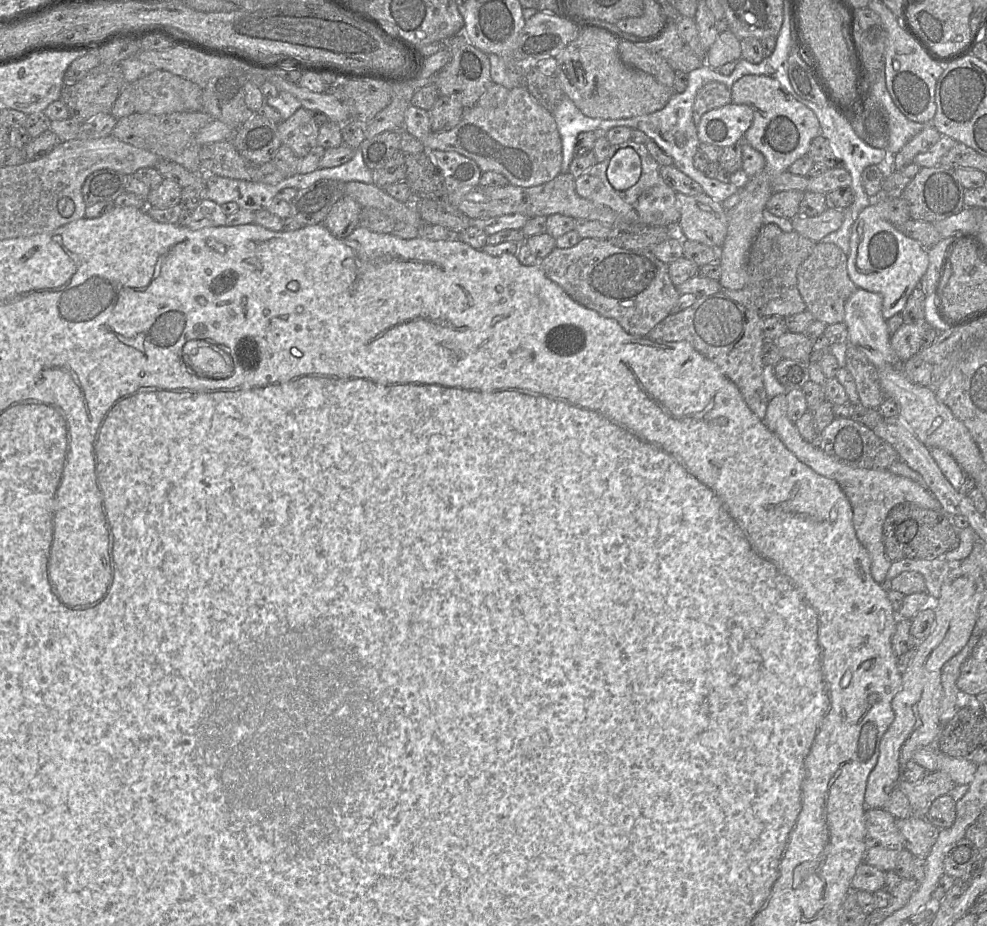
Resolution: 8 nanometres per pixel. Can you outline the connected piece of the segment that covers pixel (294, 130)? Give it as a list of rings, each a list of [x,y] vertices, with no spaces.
[[[300,107],[288,119],[278,124],[281,144],[288,146],[298,158],[306,156],[317,144],[319,126],[310,111]]]

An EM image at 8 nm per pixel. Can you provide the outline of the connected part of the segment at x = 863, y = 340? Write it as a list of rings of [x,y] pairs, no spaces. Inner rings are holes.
[[[857,288],[845,303],[844,323],[848,330],[848,344],[859,349],[876,367],[900,366],[902,362],[890,344],[891,335],[887,320],[882,316],[882,296],[878,293]]]

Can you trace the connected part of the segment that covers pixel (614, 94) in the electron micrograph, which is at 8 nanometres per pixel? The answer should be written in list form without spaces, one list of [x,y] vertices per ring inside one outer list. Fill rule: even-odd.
[[[581,29],[578,37],[555,57],[557,67],[554,76],[559,86],[587,117],[625,119],[650,114],[662,109],[674,93],[673,88],[661,84],[652,75],[626,66],[619,57],[619,41],[620,38],[601,29]]]

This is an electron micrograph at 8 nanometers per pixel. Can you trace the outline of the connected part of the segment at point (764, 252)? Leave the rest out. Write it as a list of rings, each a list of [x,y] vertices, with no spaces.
[[[763,224],[748,253],[745,286],[739,290],[722,291],[762,317],[788,317],[805,311],[807,307],[798,290],[797,270],[811,254],[815,243],[794,230],[784,232],[775,224]]]

